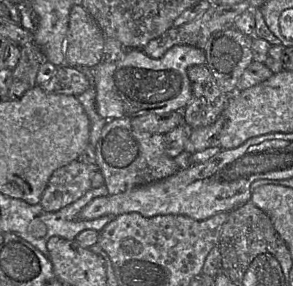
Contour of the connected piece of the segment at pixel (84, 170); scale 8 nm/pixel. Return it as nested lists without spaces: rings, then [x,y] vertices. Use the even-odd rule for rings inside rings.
[[[74,160],[51,175],[40,205],[46,212],[56,212],[75,202],[92,189],[91,178],[97,166]]]

